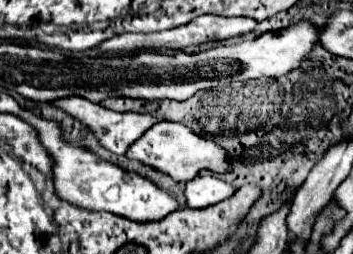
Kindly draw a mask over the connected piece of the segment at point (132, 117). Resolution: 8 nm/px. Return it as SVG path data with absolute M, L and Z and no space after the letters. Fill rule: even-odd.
M77 95L67 97L67 99L59 99L59 101L53 101L53 103L57 107L61 107L63 111L67 111L77 121L85 123L93 131L93 135L101 141L101 145L107 147L109 151L113 151L115 155L125 155L129 145L133 145L133 141L137 141L137 137L141 137L141 133L151 129L155 123L165 121L163 117L155 117L155 115L149 115L149 113L117 113L117 111L111 111L111 109L105 109L103 105L85 101L83 97L77 97Z

